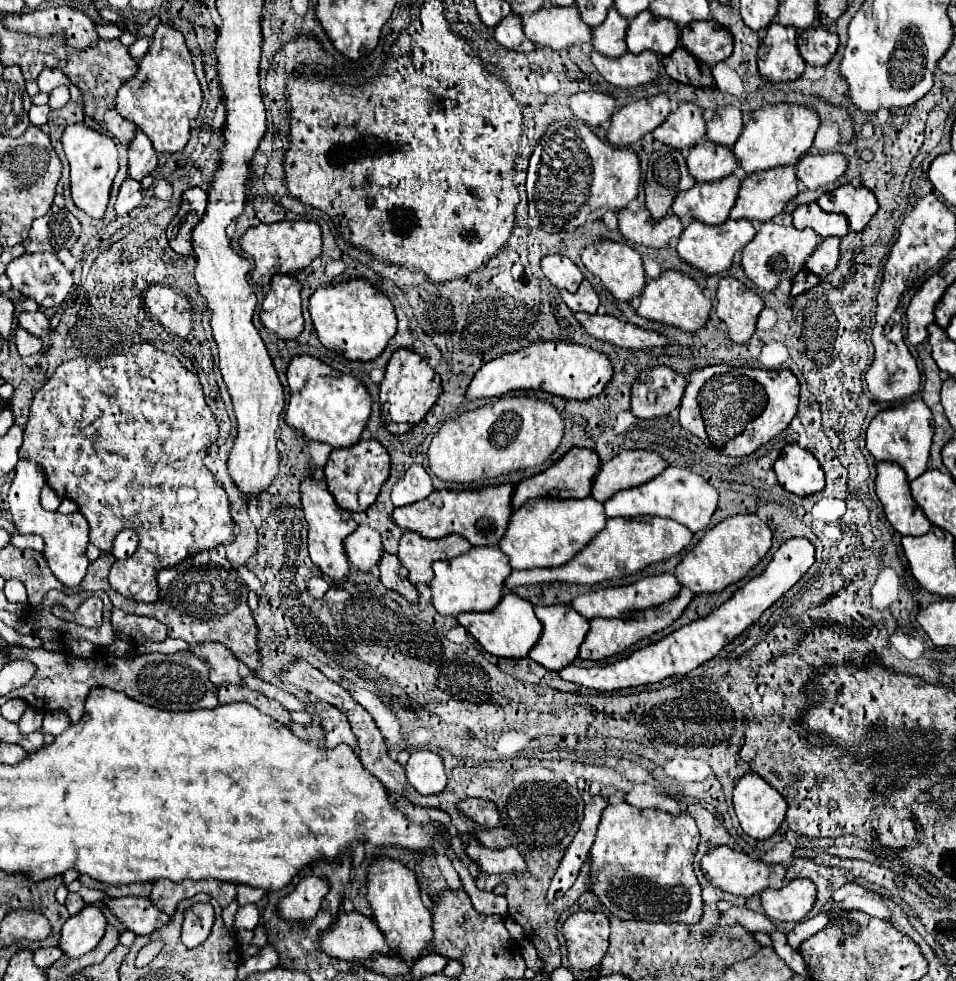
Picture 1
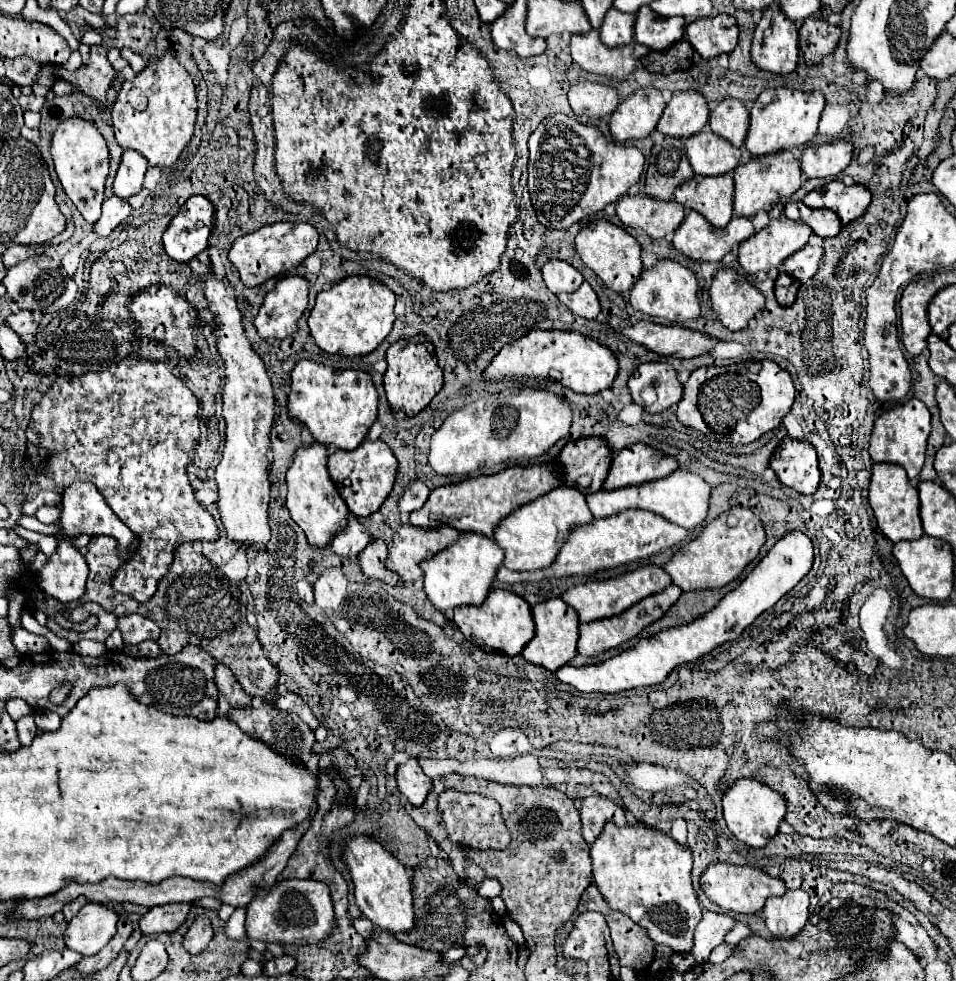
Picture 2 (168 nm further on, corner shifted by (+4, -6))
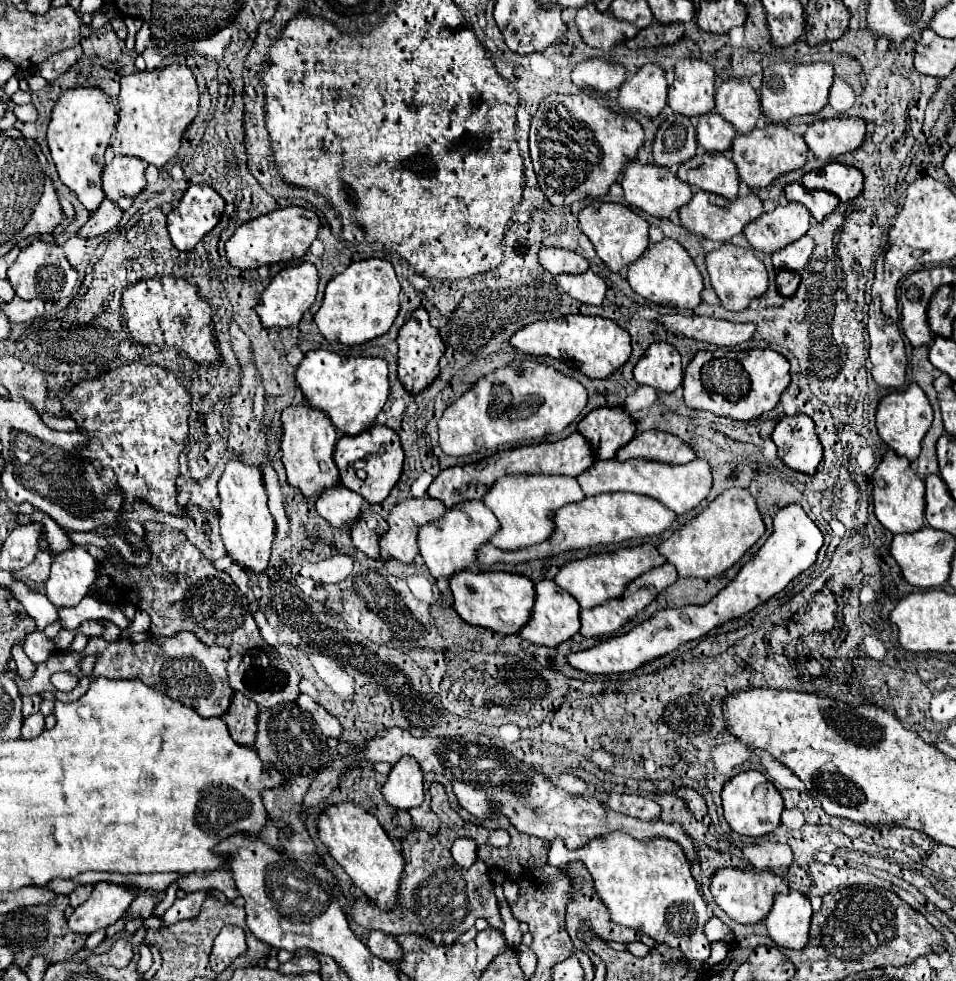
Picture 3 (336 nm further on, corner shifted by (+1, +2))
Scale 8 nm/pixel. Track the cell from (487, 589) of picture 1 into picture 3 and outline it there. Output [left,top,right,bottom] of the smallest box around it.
[418,501,500,579]

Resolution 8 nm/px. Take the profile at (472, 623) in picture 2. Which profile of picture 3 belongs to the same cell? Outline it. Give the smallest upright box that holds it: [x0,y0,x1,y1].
[450,569,534,635]

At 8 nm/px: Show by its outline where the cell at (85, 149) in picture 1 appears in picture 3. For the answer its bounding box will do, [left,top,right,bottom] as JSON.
[48,87,118,213]

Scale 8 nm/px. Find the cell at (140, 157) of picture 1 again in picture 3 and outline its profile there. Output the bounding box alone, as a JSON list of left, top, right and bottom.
[102,157,148,201]

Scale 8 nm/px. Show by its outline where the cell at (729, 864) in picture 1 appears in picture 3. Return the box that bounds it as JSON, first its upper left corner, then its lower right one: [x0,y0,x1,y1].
[710,869,788,925]

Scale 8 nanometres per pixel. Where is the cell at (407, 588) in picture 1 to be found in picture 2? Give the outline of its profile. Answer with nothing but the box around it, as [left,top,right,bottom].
[359,541,399,585]

